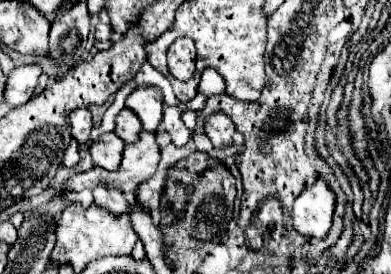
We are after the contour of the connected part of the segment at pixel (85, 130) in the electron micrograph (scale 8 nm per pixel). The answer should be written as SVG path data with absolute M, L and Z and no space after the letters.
M77 108L75 112L71 112L69 122L71 122L71 134L73 134L73 138L77 138L79 142L87 142L89 134L93 130L91 112L87 108Z

